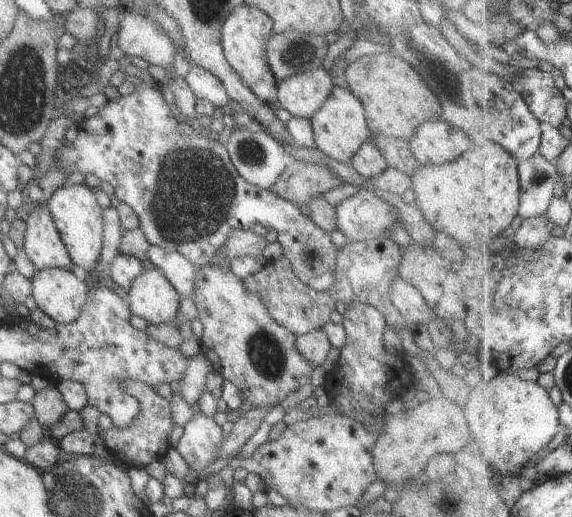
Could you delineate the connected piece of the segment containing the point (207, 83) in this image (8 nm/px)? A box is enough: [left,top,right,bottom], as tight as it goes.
[184,65,233,107]

